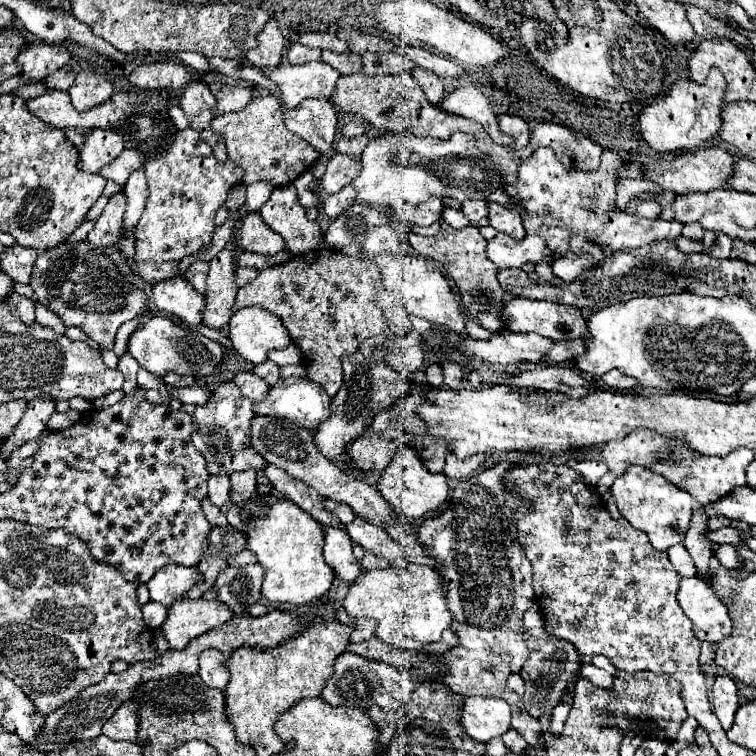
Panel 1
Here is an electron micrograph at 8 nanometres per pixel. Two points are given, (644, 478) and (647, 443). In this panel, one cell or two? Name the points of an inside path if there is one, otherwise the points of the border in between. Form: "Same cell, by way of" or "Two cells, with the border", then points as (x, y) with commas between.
Two cells, with the border (615, 477), (625, 473), (628, 466), (638, 465), (646, 467), (668, 479), (681, 491), (690, 493), (695, 503)

